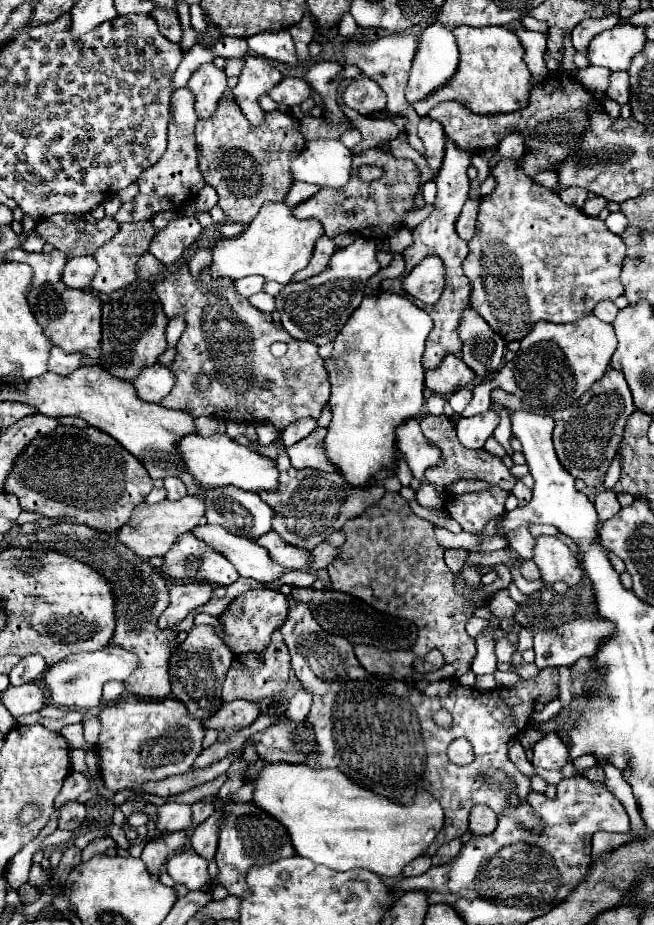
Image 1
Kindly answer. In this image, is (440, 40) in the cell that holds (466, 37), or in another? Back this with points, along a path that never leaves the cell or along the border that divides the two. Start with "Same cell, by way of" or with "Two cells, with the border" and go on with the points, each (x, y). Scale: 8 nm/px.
Two cells, with the border (411, 104), (431, 99), (436, 92), (447, 87), (456, 75), (460, 57), (453, 31)

